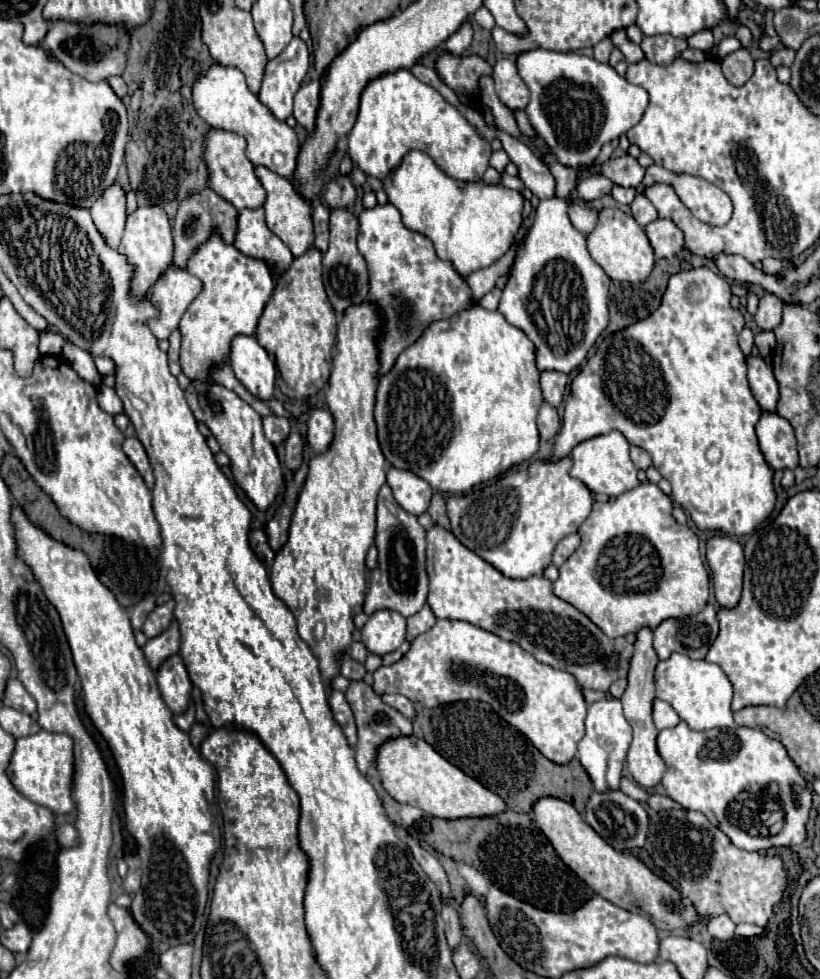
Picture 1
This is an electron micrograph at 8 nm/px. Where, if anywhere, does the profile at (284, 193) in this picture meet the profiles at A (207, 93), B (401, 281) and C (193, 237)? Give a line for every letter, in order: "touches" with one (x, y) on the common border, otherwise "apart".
A: touches (274, 171)
B: apart
C: apart

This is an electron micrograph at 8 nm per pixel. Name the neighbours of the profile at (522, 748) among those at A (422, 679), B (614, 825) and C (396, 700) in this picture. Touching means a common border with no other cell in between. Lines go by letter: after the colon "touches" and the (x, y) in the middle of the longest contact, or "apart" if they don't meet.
A: touches (504, 721)
B: touches (586, 802)
C: touches (414, 710)

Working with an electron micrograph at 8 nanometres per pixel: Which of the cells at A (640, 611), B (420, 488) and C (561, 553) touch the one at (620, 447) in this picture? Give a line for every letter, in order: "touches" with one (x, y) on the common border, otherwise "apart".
A: touches (625, 491)
B: apart
C: apart

